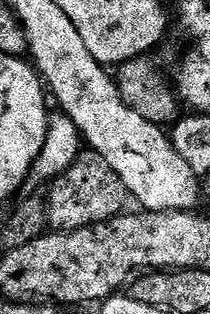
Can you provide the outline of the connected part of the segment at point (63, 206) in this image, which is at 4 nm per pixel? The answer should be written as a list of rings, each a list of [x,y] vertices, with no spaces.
[[[88,149],[82,150],[76,161],[52,180],[49,189],[49,227],[53,231],[74,231],[87,225],[105,223],[126,210],[127,192],[119,173],[115,173],[99,153]]]

